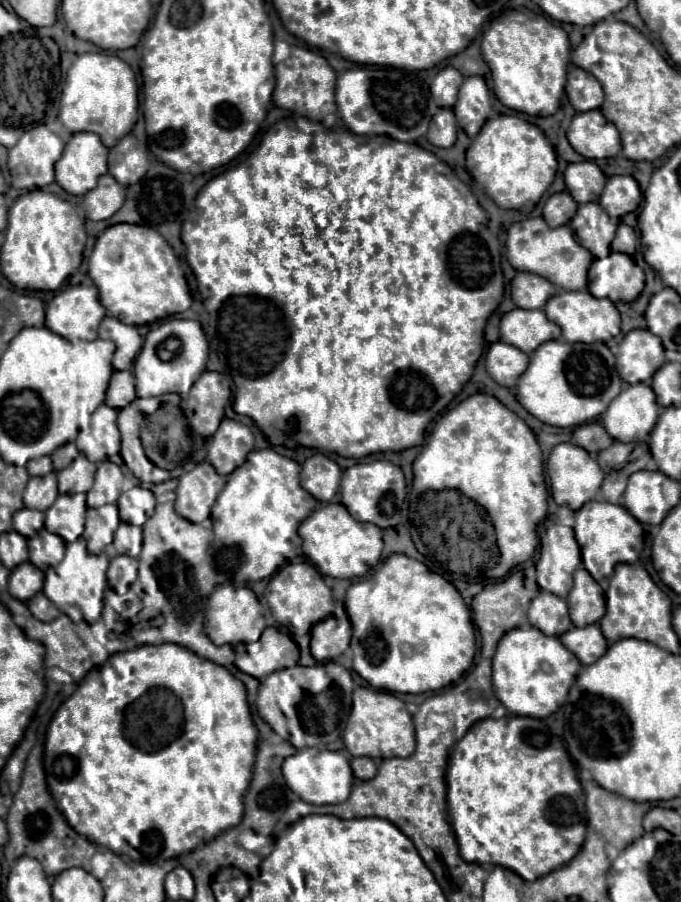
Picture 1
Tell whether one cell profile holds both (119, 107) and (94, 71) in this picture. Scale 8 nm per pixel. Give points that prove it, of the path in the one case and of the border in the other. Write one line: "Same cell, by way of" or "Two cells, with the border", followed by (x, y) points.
Same cell, by way of (104, 74)

